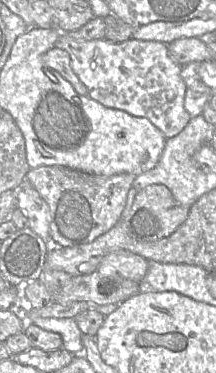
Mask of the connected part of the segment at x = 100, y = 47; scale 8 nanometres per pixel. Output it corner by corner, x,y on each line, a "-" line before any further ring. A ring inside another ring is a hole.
61,32
55,46
69,54
72,69
87,87
88,96
102,105
147,118
166,139
179,134
190,121
184,107
187,87
181,77
182,66
170,57
165,43
134,38
120,43
79,40

